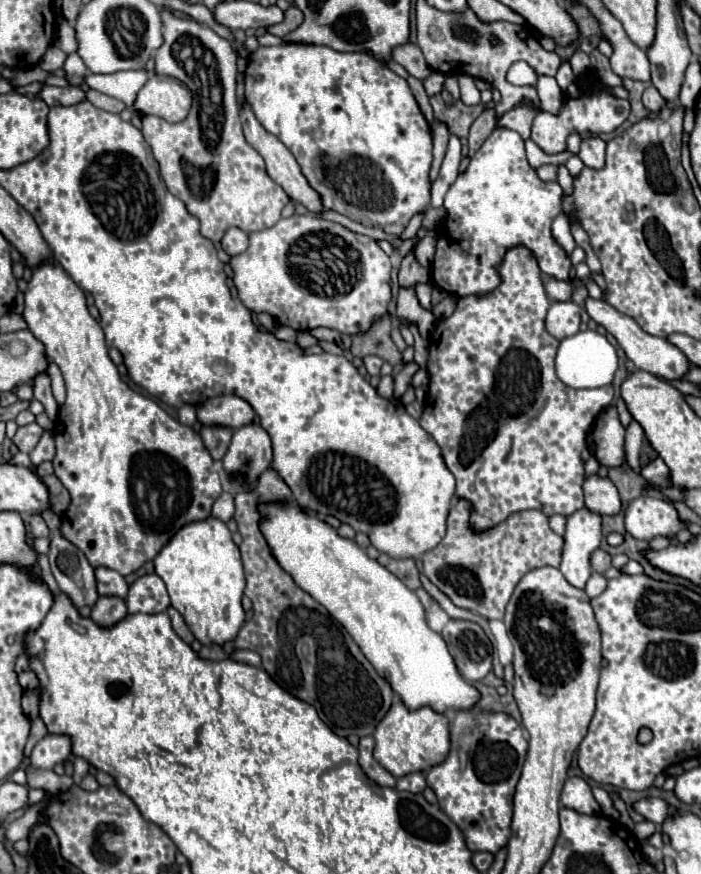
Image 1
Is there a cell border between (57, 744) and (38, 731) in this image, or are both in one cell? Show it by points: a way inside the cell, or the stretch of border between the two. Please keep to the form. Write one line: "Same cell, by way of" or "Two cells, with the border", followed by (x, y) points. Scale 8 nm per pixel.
Two cells, with the border (27, 762), (33, 747), (48, 734)

